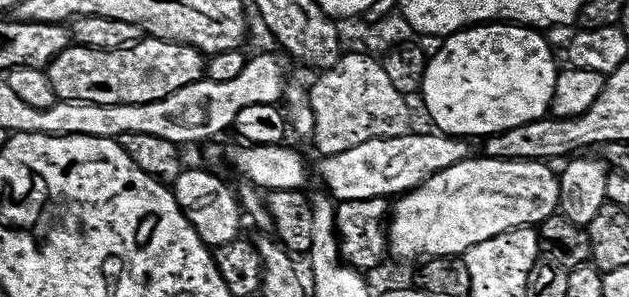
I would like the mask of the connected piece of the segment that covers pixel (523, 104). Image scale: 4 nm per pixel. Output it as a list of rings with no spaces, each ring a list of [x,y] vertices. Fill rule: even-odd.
[[[490,23],[472,25],[444,38],[440,42],[441,50],[429,57],[425,82],[421,84],[425,109],[433,120],[432,128],[447,137],[488,139],[496,133],[511,131],[511,127],[523,127],[523,123],[535,123],[547,116],[553,108],[559,64],[545,36],[533,27]]]

